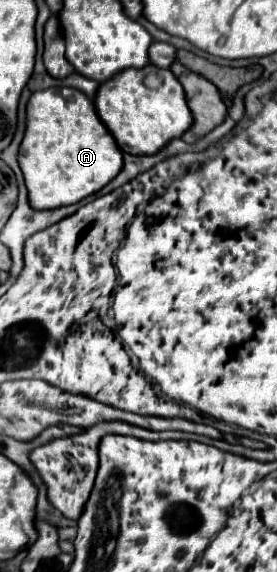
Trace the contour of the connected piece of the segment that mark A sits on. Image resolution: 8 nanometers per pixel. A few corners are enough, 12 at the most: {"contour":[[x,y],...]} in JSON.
{"contour":[[75,88],[29,98],[17,160],[35,210],[107,186],[123,154]]}

